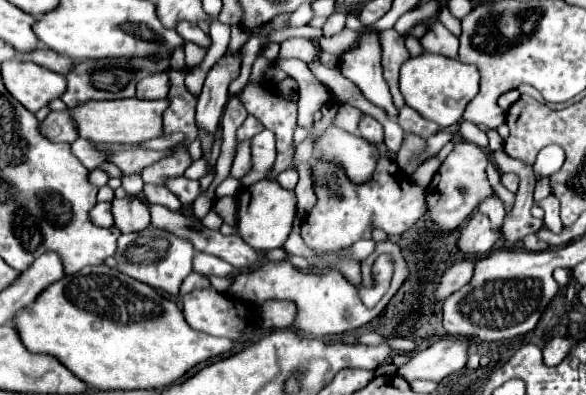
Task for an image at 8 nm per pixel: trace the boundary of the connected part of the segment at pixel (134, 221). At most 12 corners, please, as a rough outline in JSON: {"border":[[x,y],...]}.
{"border":[[113,199],[115,225],[123,233],[151,225],[141,199]]}

